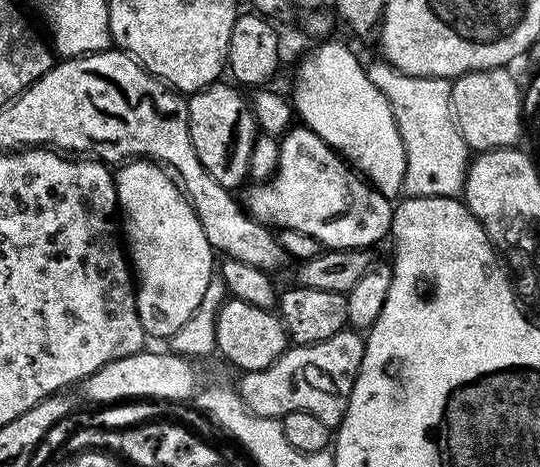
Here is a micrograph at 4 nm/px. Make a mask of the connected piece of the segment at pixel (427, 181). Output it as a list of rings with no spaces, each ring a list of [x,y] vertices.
[[[376,60],[372,65],[368,65],[366,69],[369,80],[388,98],[388,102],[392,106],[393,116],[395,117],[401,140],[404,142],[405,160],[407,163],[405,164],[402,193],[413,198],[453,198],[462,195],[463,185],[467,182],[467,168],[469,165],[469,157],[467,158],[467,154],[469,155],[469,147],[465,144],[465,140],[455,123],[455,114],[451,111],[451,82],[446,78],[422,78],[421,76],[406,74],[398,70],[396,66],[391,66],[382,60]]]

